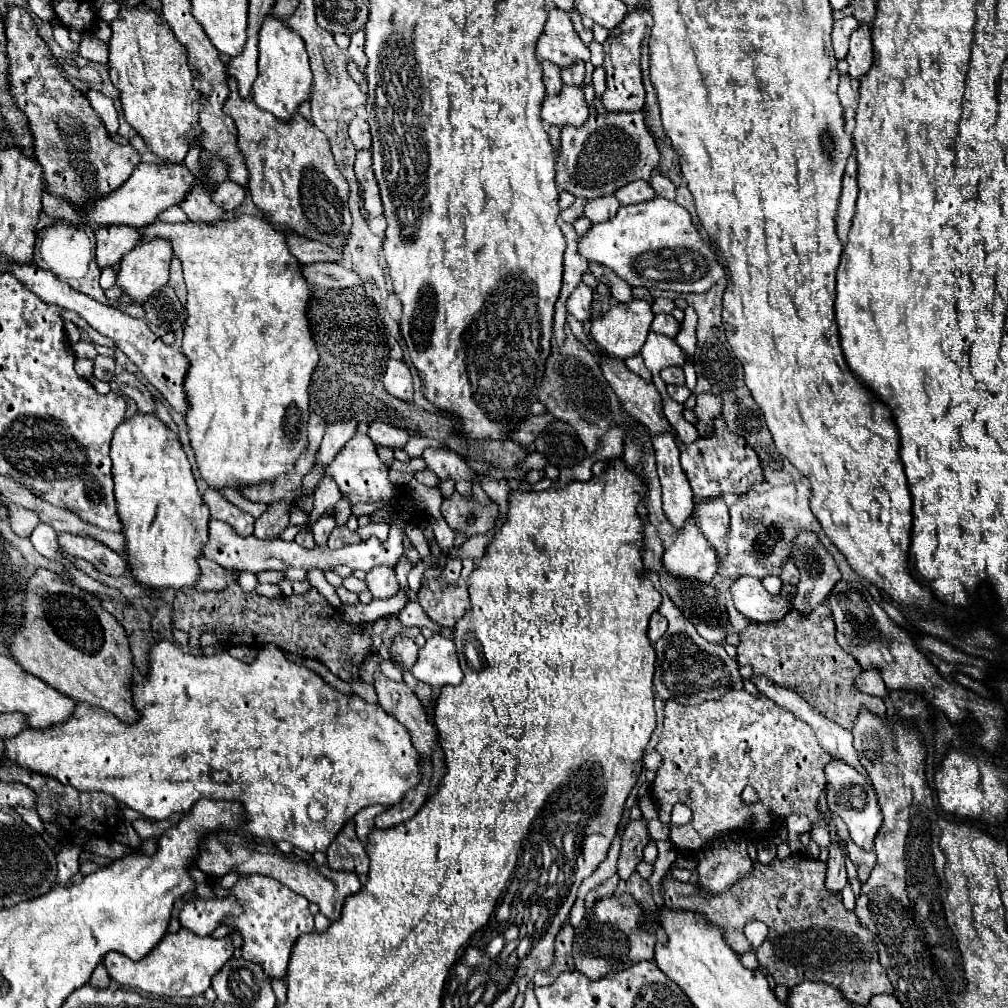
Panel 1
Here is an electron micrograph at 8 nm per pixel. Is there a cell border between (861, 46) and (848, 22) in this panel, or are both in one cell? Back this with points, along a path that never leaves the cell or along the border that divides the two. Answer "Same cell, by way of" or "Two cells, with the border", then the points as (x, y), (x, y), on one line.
Two cells, with the border (846, 59), (848, 48), (850, 45), (851, 33), (860, 24)

